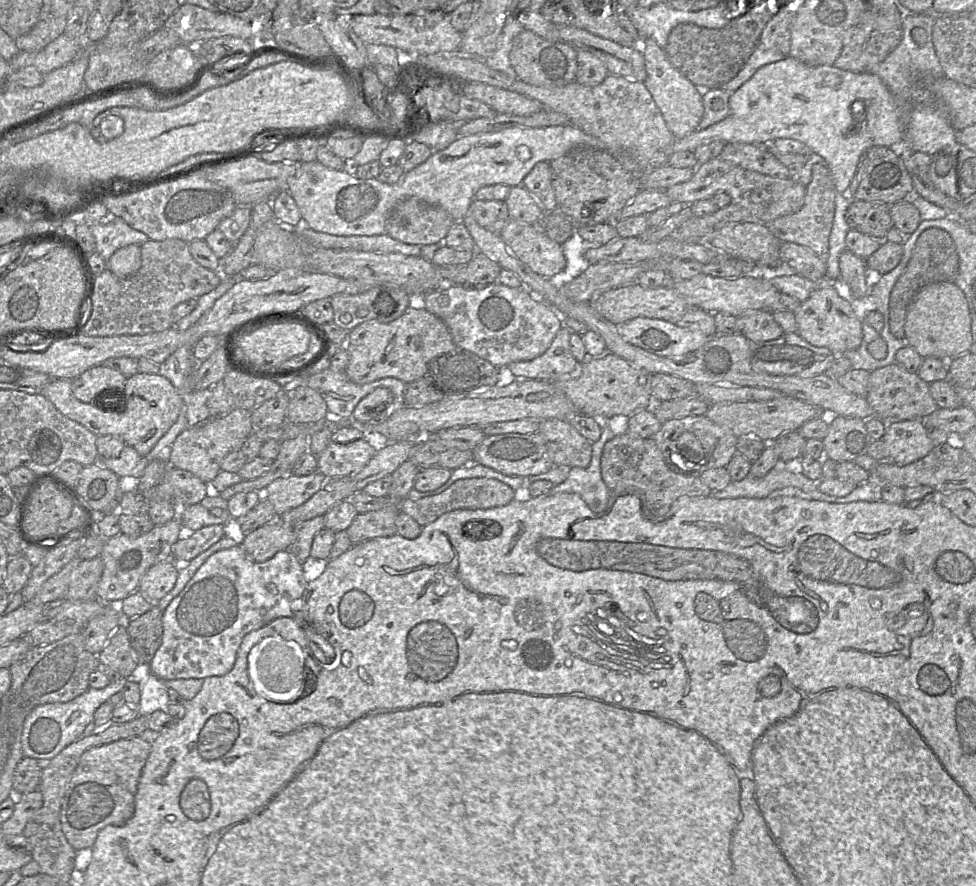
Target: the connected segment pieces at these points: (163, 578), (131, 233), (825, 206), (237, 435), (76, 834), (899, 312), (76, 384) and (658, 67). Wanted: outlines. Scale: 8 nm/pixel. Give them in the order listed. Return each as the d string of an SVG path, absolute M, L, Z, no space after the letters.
M169 559L150 567L142 576L138 591L148 601L157 603L175 586L179 565Z
M109 216L104 221L91 221L90 229L96 240L96 251L106 261L106 269L107 261L118 249L131 244L142 245L150 239L117 216Z
M817 163L812 167L812 179L806 186L802 208L790 215L779 217L765 225L781 242L791 242L805 246L821 257L829 251L829 238L835 215L836 187L828 164Z
M234 408L224 416L211 417L203 425L187 427L181 432L171 446L169 465L188 471L205 483L211 483L221 471L222 460L230 452L240 450L251 433L251 411Z
M134 737L90 747L82 754L67 785L60 809L61 828L73 849L92 848L100 830L108 825L122 826L133 816L135 794L150 752L150 743L141 737Z
M937 227L926 229L918 238L908 265L890 295L890 330L896 338L905 338L905 322L910 303L924 286L936 282L954 282L959 272L959 257L951 235Z
M94 366L72 380L72 392L81 402L93 405L100 395L109 395L110 391L123 392L126 380L114 369Z
M647 38L639 40L640 51L645 59L647 76L643 82L651 93L657 107L661 111L668 129L675 139L680 139L694 132L704 114L703 90L693 84L684 74L668 60L665 50Z

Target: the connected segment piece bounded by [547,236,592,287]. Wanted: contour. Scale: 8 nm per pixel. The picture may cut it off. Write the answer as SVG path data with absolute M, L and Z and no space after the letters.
M576 236L566 241L562 245L566 267L557 275L547 279L553 279L554 284L558 287L563 287L585 272L592 265L585 257L587 247L588 245Z

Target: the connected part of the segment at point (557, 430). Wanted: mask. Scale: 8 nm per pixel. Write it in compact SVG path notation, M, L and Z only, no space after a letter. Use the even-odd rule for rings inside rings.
M568 420L542 421L539 431L547 441L553 467L586 468L592 458L592 442L582 436Z

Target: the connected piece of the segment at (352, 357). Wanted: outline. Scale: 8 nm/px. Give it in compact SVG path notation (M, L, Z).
M414 299L404 314L394 321L382 323L369 320L348 332L345 343L348 364L344 372L356 384L366 384L386 377L410 383L425 376L432 359L455 348L446 324Z

